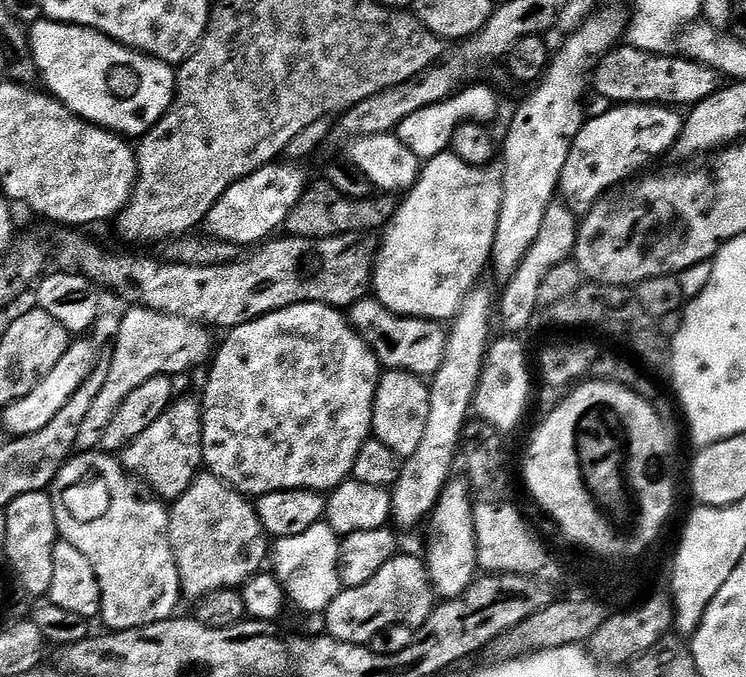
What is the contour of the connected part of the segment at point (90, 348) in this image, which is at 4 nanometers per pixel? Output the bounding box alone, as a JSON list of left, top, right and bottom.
[3,338,100,437]

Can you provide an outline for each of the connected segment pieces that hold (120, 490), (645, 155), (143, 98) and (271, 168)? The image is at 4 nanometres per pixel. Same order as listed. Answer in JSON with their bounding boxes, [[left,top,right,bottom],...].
[[50,450,182,631],[559,104,685,206],[30,18,176,138],[206,162,310,246]]

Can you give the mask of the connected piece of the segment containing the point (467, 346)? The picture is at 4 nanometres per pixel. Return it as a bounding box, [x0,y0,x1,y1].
[391,286,494,529]

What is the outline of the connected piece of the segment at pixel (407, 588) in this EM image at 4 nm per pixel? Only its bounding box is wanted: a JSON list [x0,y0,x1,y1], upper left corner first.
[326,554,434,644]

